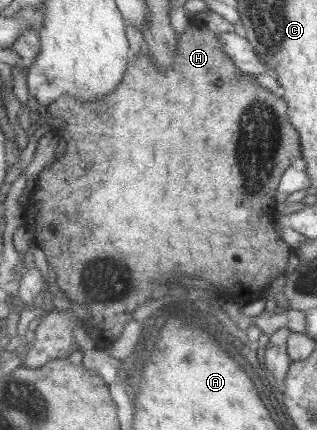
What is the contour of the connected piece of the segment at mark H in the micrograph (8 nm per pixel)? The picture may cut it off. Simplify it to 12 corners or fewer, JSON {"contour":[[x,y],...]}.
{"contour":[[191,19],[63,96],[24,223],[106,350],[152,291],[260,298],[301,157]]}

